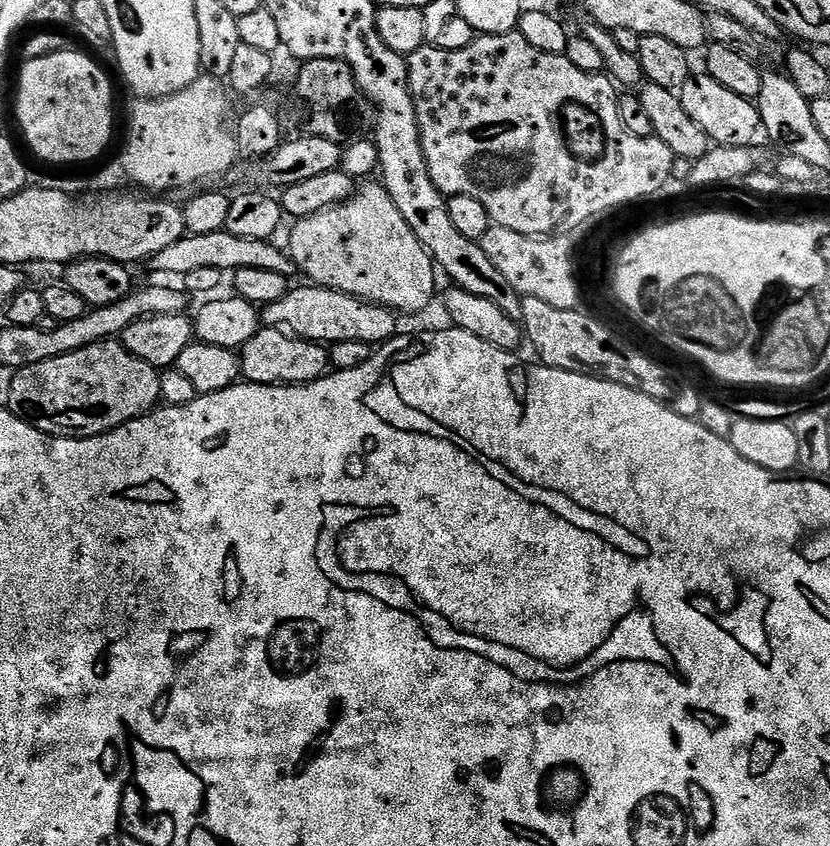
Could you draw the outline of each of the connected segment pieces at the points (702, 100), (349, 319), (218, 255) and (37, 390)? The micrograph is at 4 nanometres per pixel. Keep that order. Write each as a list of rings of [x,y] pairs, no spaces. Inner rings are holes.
[[[693,74],[689,76],[680,89],[678,95],[682,102],[682,110],[706,130],[709,141],[716,146],[746,146],[753,147],[756,140],[762,136],[760,114],[757,105],[751,100],[742,98],[742,94],[734,94],[734,90],[726,90],[722,82],[714,82],[714,78],[707,74]]]
[[[307,286],[293,287],[288,295],[278,298],[278,302],[263,305],[262,320],[269,328],[287,330],[291,335],[304,340],[314,340],[325,346],[338,342],[366,342],[379,346],[397,335],[397,313],[369,300],[359,300],[357,296],[342,294],[333,288]]]
[[[229,232],[214,234],[184,235],[166,246],[166,250],[158,250],[150,261],[150,267],[156,272],[165,272],[168,276],[182,278],[193,270],[218,270],[225,274],[235,274],[238,270],[274,270],[274,274],[291,277],[294,272],[291,255],[283,247],[275,248],[272,240],[258,238],[238,238]]]
[[[116,338],[62,354],[58,358],[50,358],[46,362],[38,362],[38,366],[26,366],[13,376],[16,377],[8,388],[6,401],[8,411],[27,420],[48,436],[100,436],[103,432],[113,432],[118,426],[136,420],[139,416],[147,416],[161,403],[158,369],[142,362],[142,358],[134,358],[134,354],[126,351]]]

